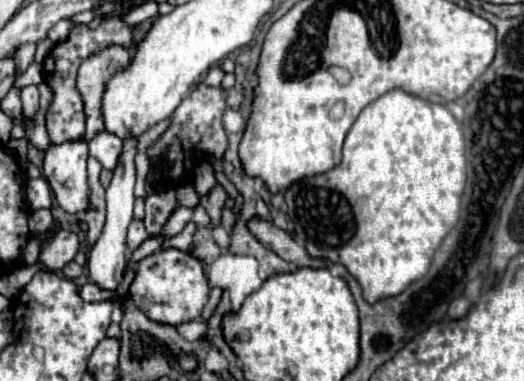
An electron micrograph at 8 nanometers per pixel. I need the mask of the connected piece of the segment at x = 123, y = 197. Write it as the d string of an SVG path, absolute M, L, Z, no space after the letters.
M129 136L123 140L123 152L119 158L117 168L113 170L113 180L107 188L107 222L105 228L99 236L99 240L95 242L91 254L89 254L89 270L91 270L91 278L97 286L115 292L119 282L123 280L123 272L127 268L127 258L125 258L125 234L127 234L127 226L133 220L133 188L135 188L135 154L137 154L137 138Z

